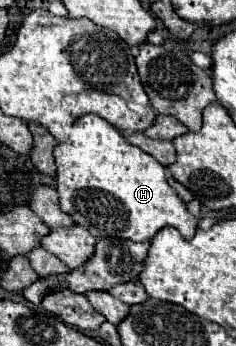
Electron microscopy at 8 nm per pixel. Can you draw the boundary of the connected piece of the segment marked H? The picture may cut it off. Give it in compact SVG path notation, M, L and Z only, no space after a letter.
M79 117L65 141L53 149L57 165L59 209L95 237L119 237L151 241L165 225L175 227L183 237L193 237L197 219L169 187L165 167L151 155L131 145L113 125L101 117Z

